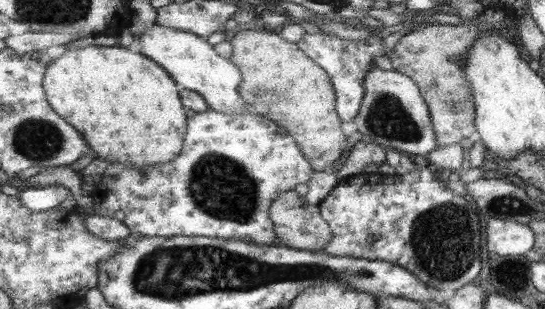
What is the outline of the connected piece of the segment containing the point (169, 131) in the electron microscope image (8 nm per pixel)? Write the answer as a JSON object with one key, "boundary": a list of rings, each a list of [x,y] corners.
{"boundary":[[[126,47],[67,48],[45,73],[50,105],[88,140],[95,158],[122,162],[144,170],[182,154],[188,109],[170,72],[142,52]]]}

